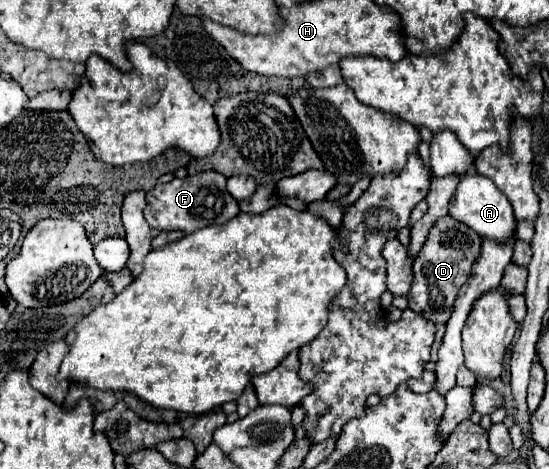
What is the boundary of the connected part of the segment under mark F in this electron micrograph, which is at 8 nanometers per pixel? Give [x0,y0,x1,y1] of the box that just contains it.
[144,172,240,234]

